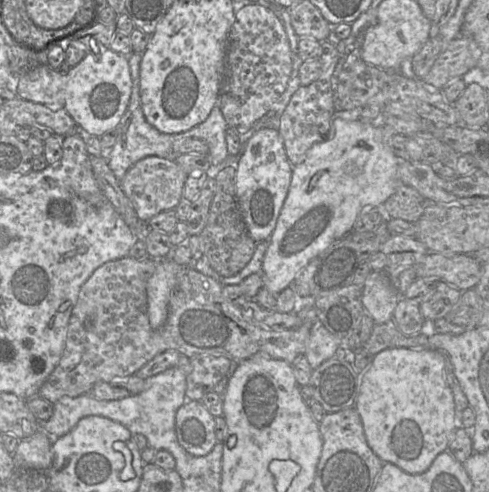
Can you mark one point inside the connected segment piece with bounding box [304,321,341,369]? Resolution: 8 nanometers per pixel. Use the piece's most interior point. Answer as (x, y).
(322, 345)

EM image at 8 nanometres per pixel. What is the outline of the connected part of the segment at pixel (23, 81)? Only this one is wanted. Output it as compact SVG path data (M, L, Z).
M111 49L103 53L87 54L67 72L50 68L40 63L30 71L21 74L14 82L17 97L64 109L76 122L83 133L101 137L114 131L125 113L132 92L132 78L128 57Z

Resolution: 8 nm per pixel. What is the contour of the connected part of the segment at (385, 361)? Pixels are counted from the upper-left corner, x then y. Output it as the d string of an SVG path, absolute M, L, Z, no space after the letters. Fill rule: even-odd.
M389 348L374 355L368 367L358 373L358 389L354 408L360 416L366 442L383 463L393 464L408 474L426 472L439 454L448 451L452 435L456 430L454 398L444 375L445 355L436 349Z

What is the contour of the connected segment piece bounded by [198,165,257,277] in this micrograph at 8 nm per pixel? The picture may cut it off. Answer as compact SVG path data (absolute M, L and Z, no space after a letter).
M236 165L227 166L216 176L216 193L210 205L208 219L198 234L202 239L203 256L222 276L233 276L251 260L257 242L249 235L236 195Z

